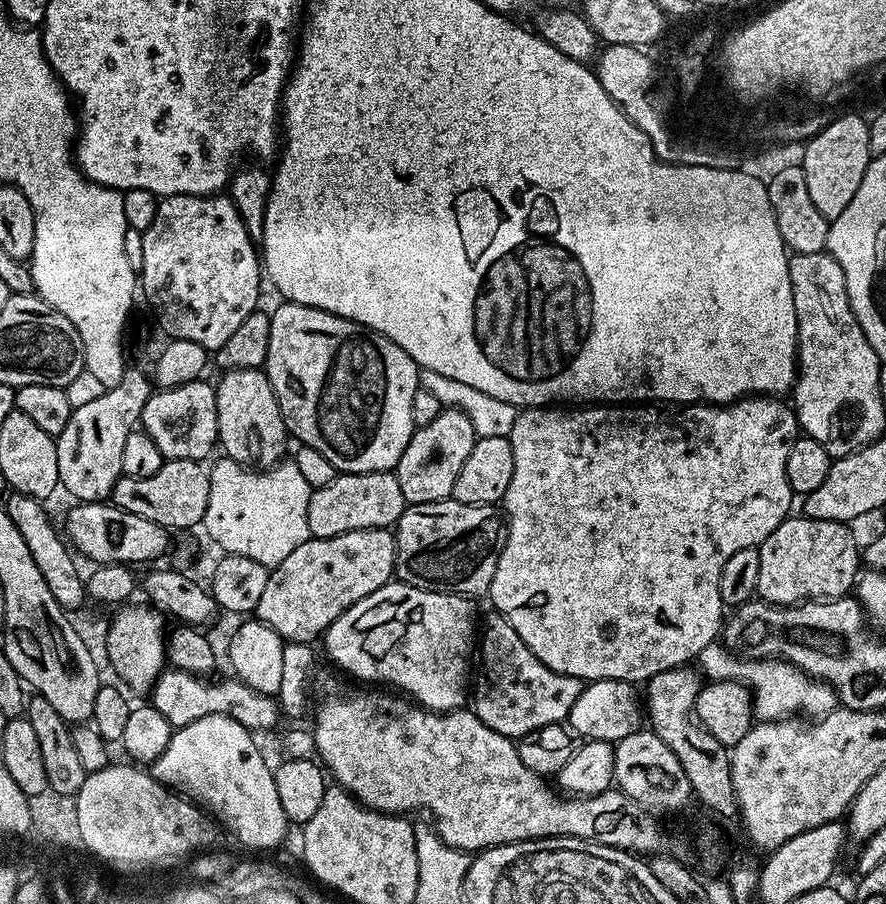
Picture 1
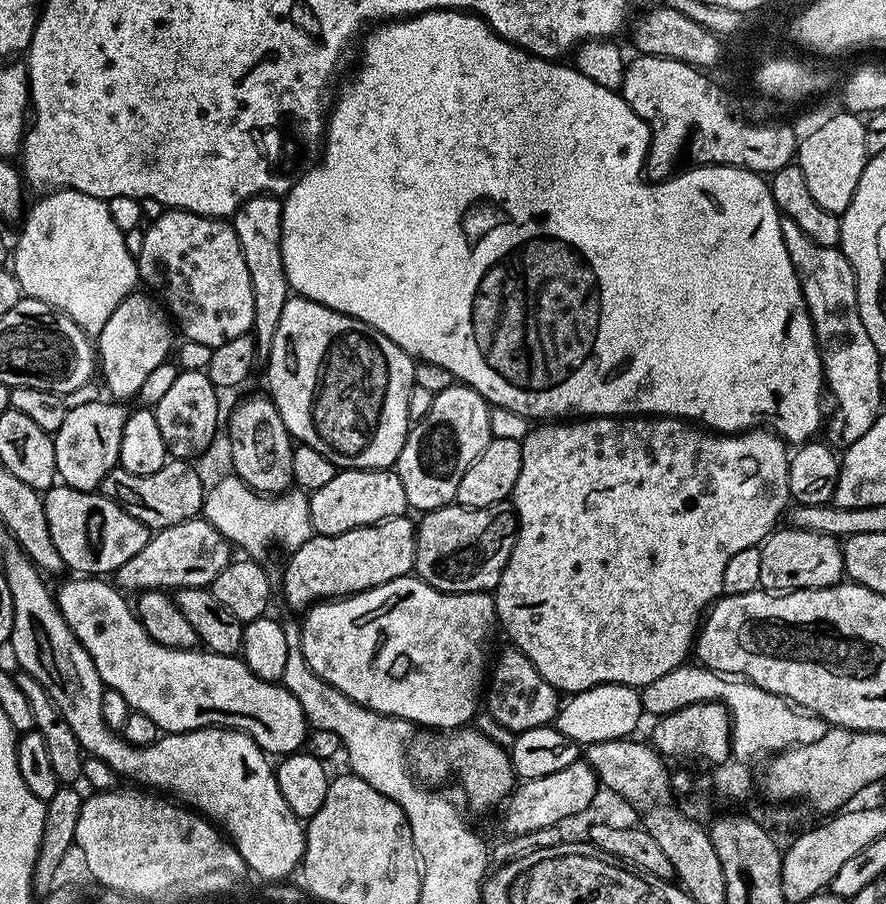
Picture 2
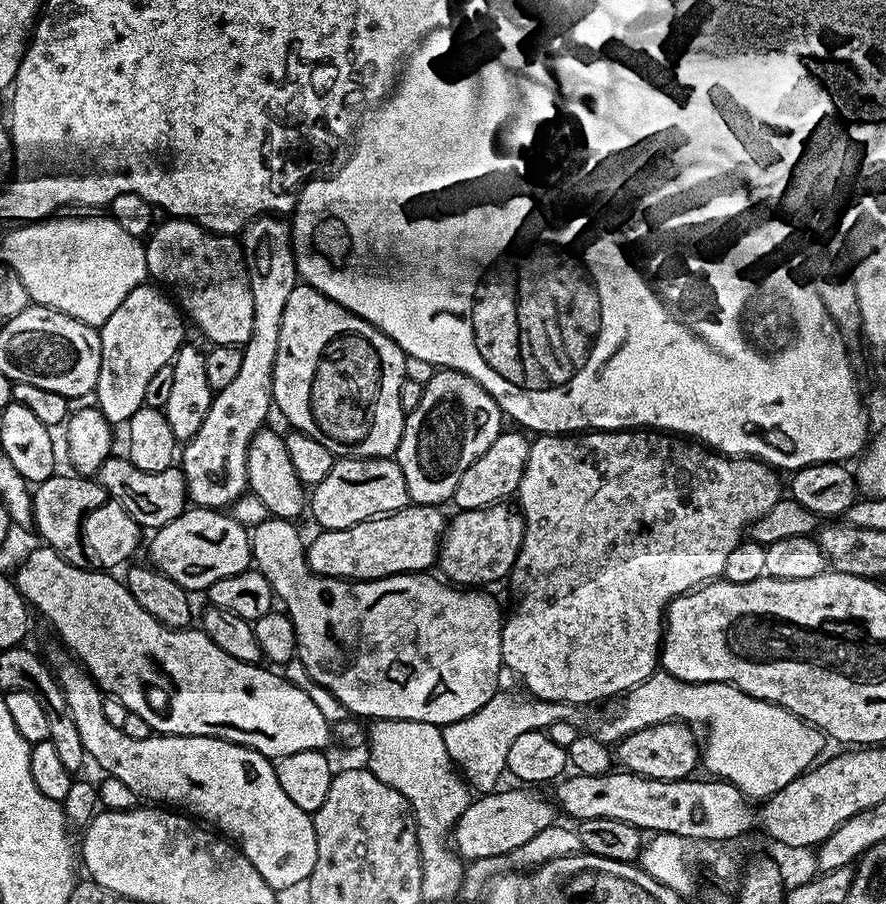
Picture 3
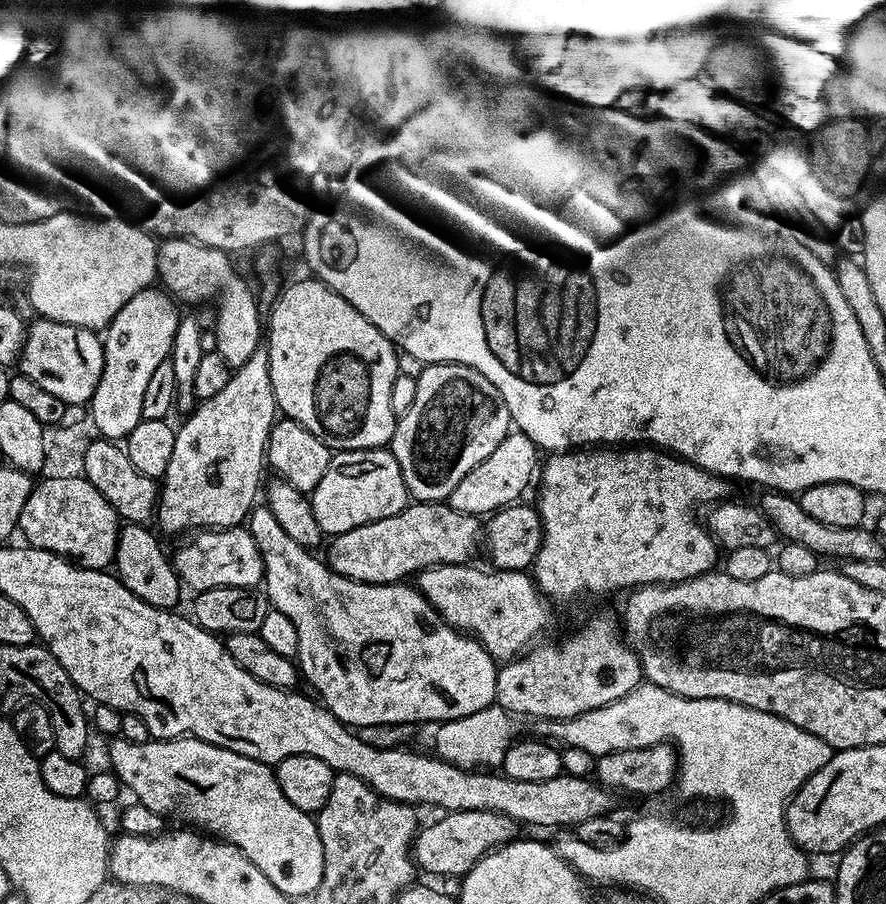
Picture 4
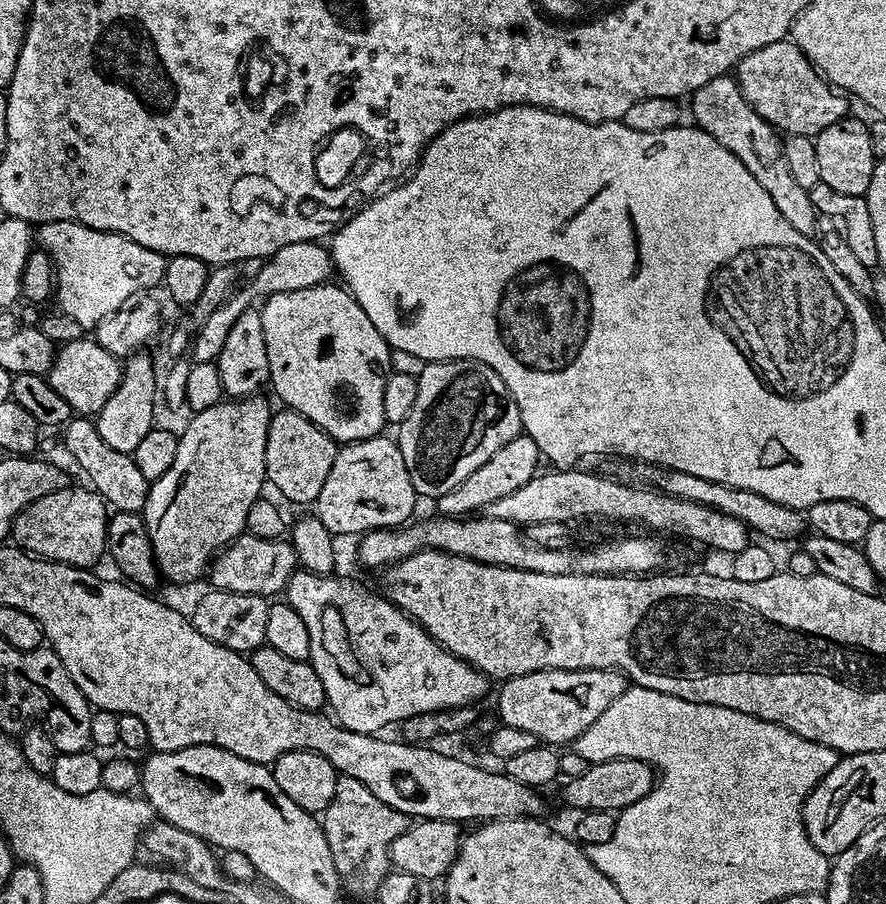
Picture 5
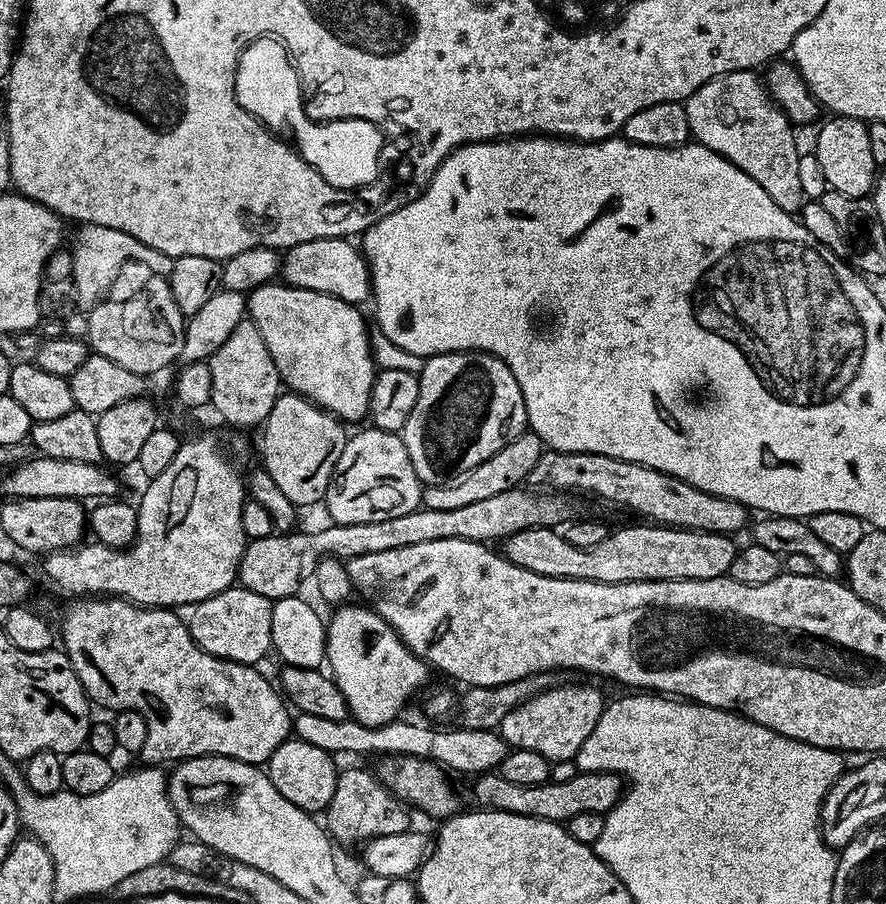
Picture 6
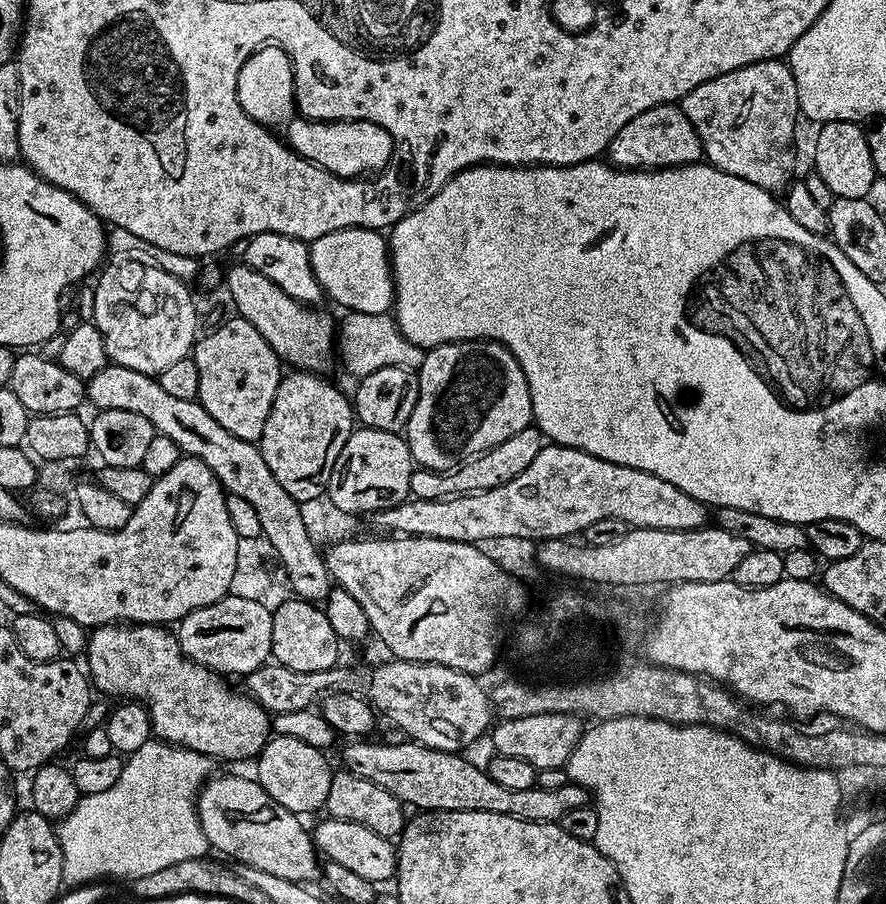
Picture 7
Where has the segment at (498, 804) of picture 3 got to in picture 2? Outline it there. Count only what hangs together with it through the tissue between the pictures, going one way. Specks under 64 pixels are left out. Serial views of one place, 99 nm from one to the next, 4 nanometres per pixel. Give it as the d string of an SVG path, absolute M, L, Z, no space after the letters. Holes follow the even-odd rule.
M583 758L566 766L566 770L546 774L546 778L520 780L502 805L504 813L500 816L500 824L508 831L505 833L509 837L531 832L547 832L560 826L556 824L570 819L571 816L582 815L595 802L596 788L598 789L596 772Z

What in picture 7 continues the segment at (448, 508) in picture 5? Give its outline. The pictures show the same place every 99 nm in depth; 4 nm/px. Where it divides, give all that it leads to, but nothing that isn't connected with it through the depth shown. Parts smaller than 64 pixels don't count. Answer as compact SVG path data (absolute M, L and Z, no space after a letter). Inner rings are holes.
M530 426L526 430L518 430L514 438L506 438L506 442L502 442L497 448L491 448L490 451L482 453L476 459L461 464L455 474L427 470L413 471L410 478L410 493L417 500L442 500L460 493L481 492L490 490L494 486L502 486L502 482L510 482L518 478L518 474L522 474L522 470L526 470L526 466L530 466L530 462L538 458L545 443L544 433L535 426Z

